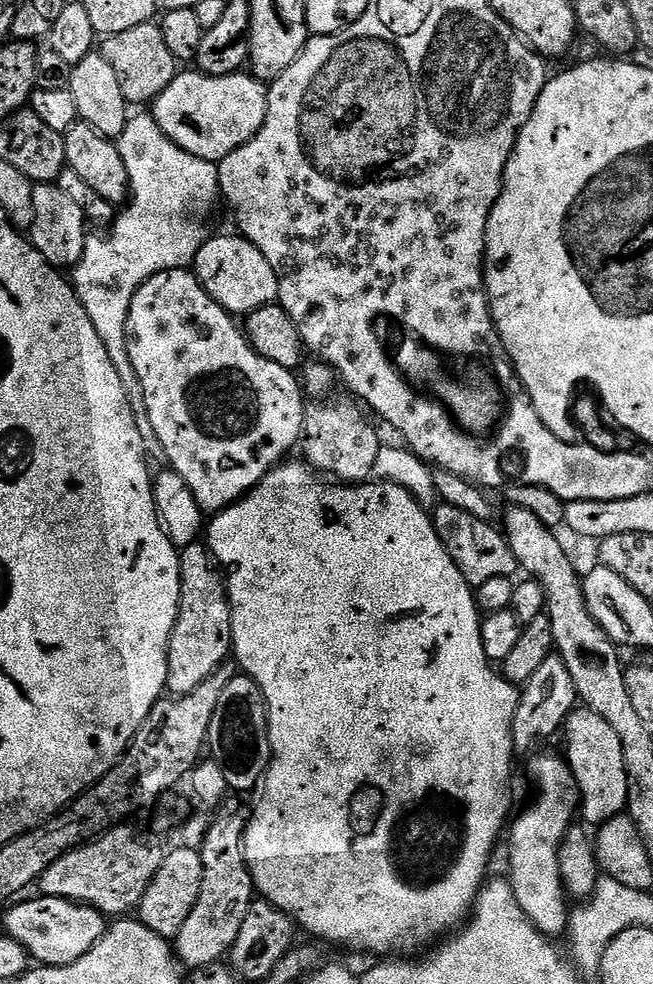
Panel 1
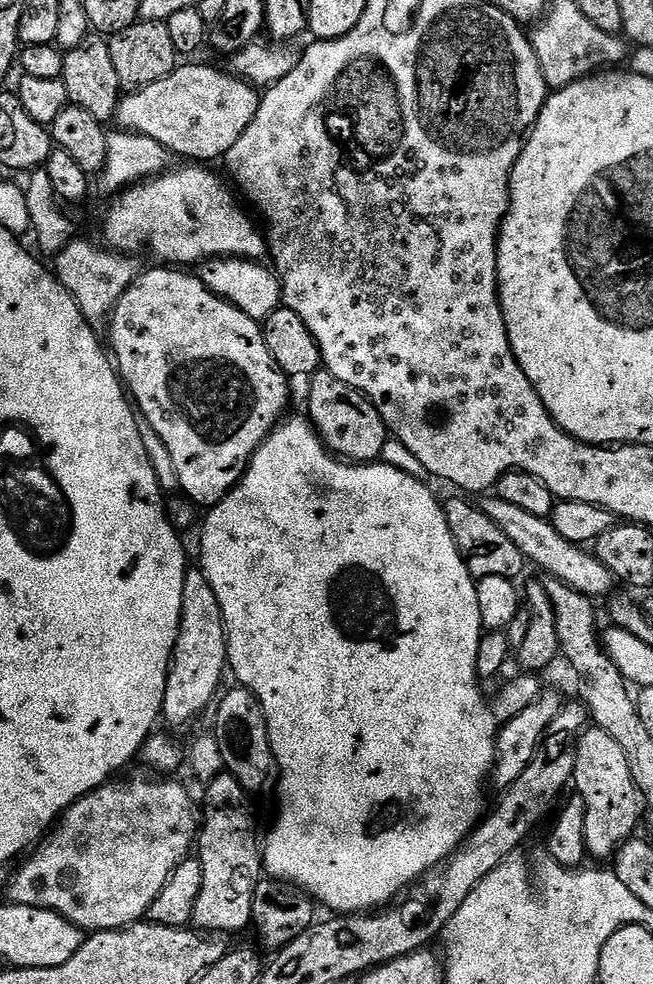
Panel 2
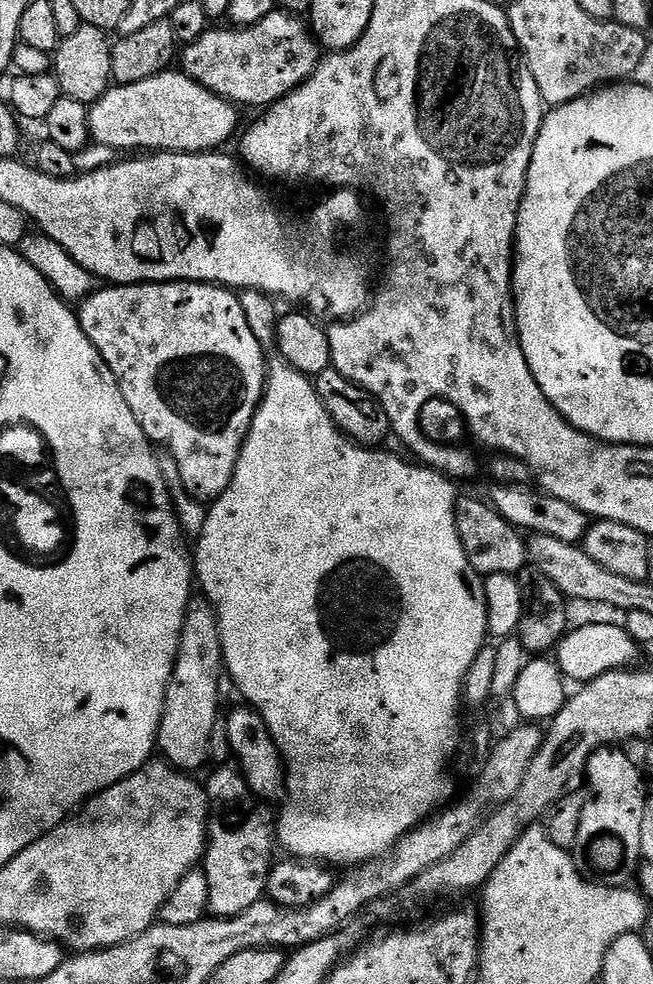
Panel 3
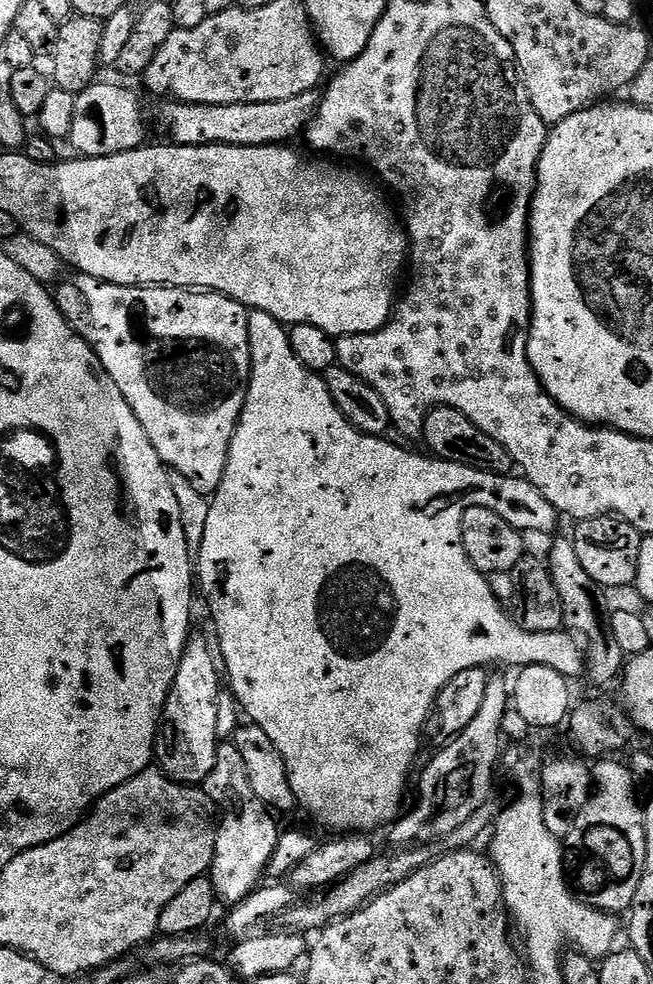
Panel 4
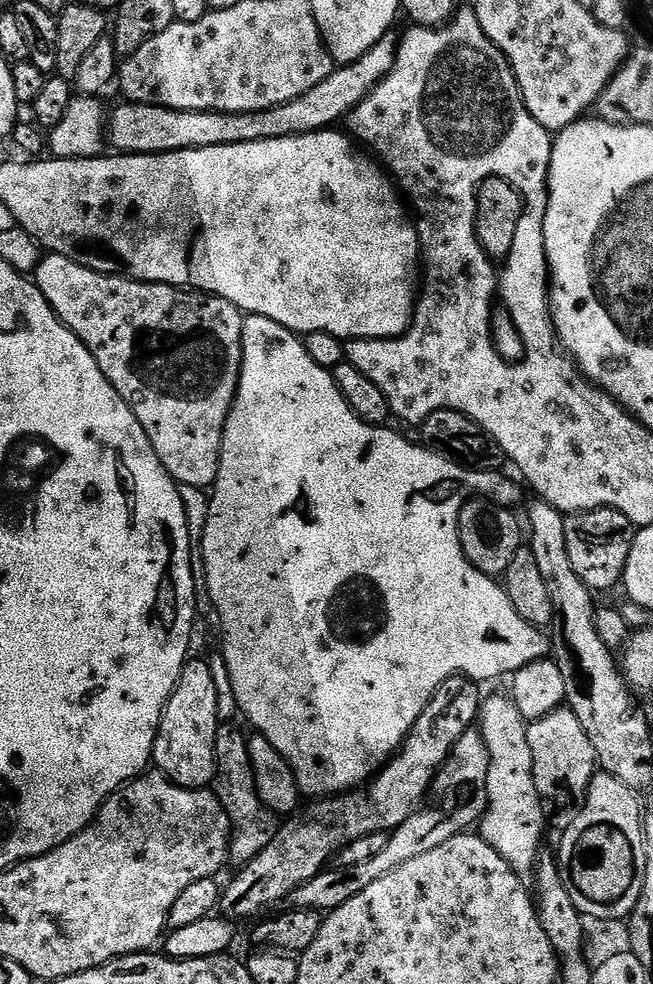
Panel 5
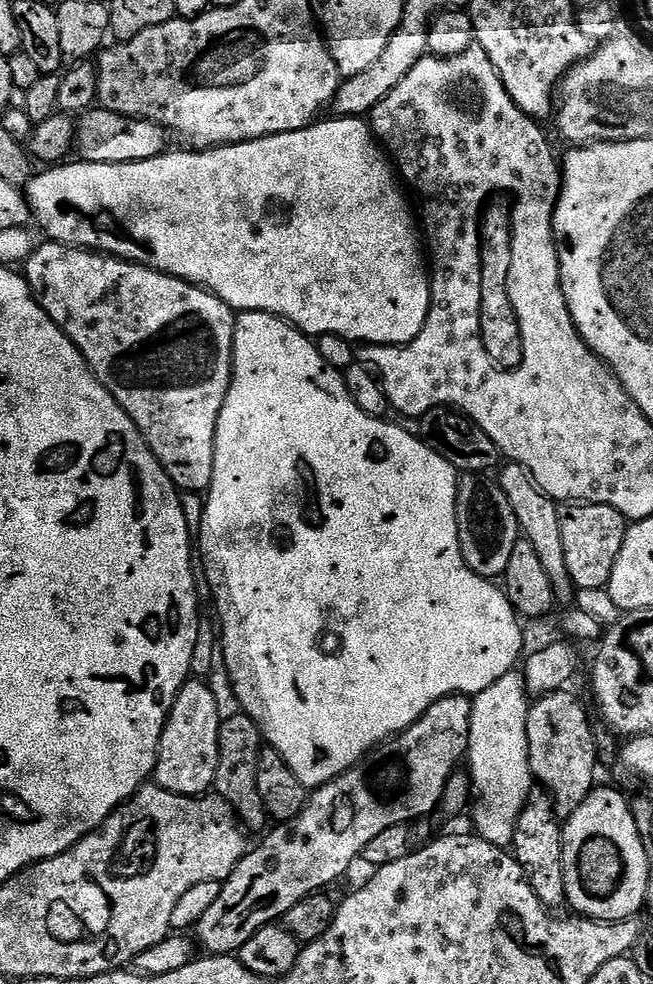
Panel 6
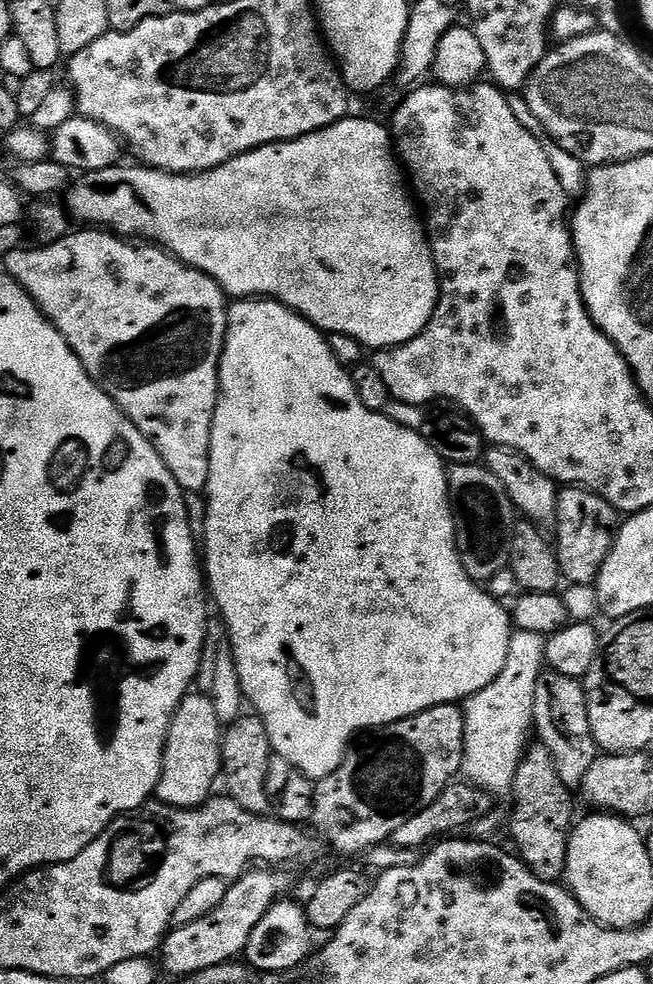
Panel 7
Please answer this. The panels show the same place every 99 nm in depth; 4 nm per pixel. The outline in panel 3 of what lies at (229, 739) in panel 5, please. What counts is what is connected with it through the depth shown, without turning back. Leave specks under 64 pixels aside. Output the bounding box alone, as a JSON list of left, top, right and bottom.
[202,766,274,917]

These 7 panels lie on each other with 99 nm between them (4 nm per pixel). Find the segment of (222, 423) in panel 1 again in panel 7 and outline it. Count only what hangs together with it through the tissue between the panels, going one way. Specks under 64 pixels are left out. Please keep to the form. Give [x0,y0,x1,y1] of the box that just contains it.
[2,230,230,494]

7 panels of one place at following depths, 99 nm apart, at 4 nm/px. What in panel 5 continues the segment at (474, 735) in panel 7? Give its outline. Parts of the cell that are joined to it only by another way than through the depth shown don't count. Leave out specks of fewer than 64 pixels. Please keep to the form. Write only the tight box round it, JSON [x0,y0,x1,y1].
[478,694,546,873]

